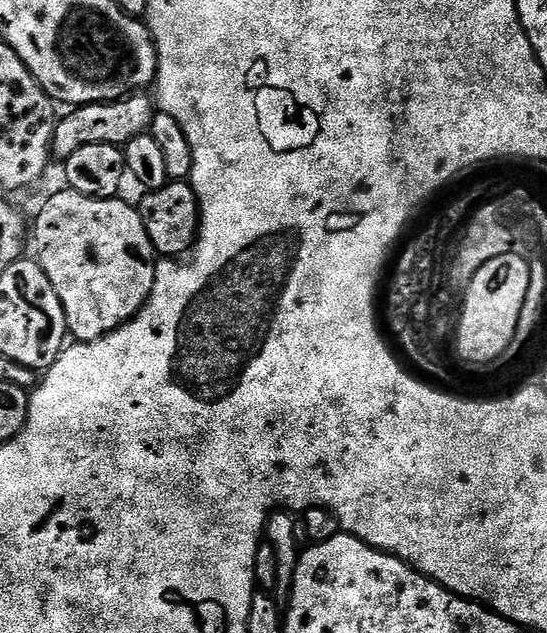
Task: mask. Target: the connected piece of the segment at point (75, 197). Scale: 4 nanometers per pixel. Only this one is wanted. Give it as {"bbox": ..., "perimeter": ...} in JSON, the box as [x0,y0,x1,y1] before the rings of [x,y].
{"bbox":[32,187,156,342],"perimeter":[[[69,187],[63,190],[52,194],[43,203],[38,218],[32,221],[33,256],[44,275],[48,275],[48,283],[52,283],[56,295],[60,295],[69,336],[75,342],[95,341],[125,325],[144,308],[154,286],[156,254],[133,204],[123,199],[89,197]]]}

